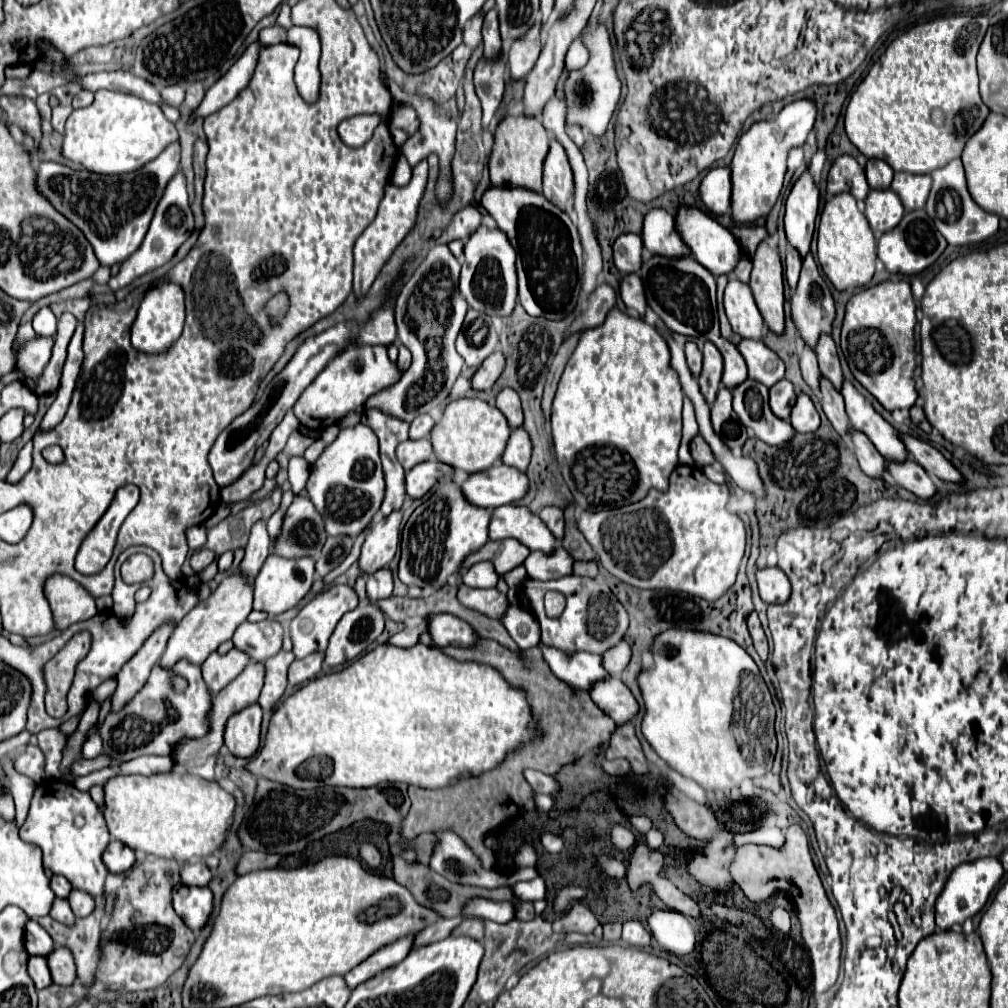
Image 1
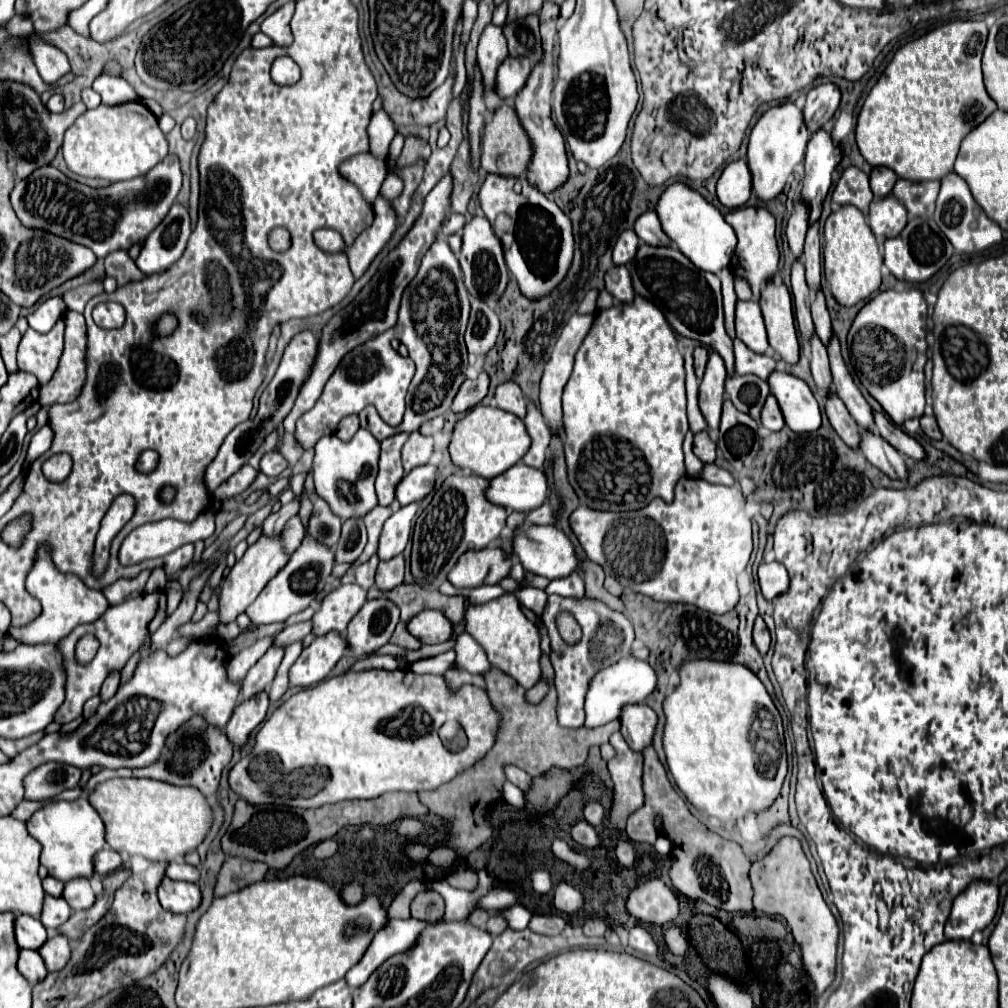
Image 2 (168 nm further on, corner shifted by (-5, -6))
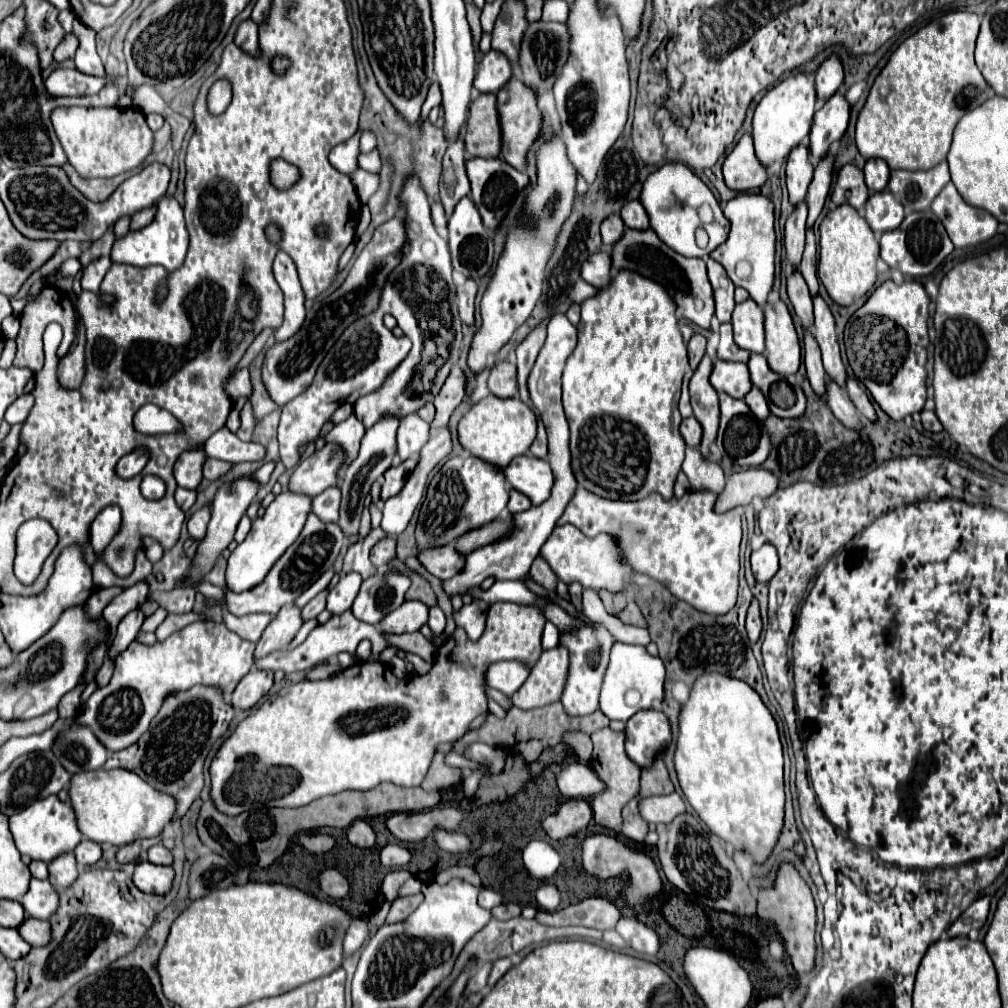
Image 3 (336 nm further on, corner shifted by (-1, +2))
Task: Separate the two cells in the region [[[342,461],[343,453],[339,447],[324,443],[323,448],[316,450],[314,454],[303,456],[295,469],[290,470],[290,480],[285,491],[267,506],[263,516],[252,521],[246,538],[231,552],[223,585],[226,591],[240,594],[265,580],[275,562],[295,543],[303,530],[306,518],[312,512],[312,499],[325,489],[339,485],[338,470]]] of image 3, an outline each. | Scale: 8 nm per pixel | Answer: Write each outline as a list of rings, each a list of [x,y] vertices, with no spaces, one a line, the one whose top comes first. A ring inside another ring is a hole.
[[[324,443],[323,448],[303,456],[295,469],[290,470],[285,490],[311,499],[319,496],[325,489],[339,485],[338,470],[342,461],[343,453],[339,447]]]
[[[286,490],[278,494],[273,502],[267,506],[263,516],[252,521],[246,538],[231,552],[225,571],[223,585],[225,590],[240,594],[261,584],[275,562],[283,556],[291,544],[295,543],[310,512],[312,512],[310,496],[294,494]]]

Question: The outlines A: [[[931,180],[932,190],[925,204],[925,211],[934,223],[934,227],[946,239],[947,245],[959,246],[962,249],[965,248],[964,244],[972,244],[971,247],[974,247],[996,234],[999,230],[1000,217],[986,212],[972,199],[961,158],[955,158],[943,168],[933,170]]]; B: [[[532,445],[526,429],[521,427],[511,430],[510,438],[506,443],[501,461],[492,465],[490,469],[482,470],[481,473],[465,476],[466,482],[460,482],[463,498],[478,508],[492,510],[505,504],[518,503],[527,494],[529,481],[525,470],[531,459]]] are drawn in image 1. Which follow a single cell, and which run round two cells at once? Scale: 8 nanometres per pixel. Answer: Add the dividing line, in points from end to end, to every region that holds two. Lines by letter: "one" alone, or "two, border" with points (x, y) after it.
A: one
B: two, border (500, 463), (512, 467), (524, 472)

